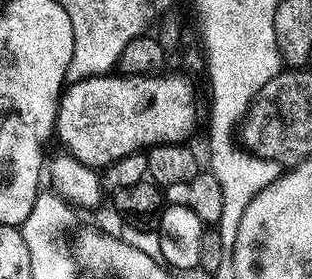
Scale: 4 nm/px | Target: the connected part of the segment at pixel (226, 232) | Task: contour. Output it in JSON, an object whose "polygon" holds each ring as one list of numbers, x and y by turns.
{"polygon":[[230,117,230,125,208,123,208,133,210,133,210,137,208,136,208,158,210,157,208,169,220,183,220,191,224,194,224,211,216,222,216,228,227,251,233,250,236,243,236,231,240,227,240,219,244,216,248,203,252,203,252,199,256,199,256,195,260,195,264,187,271,185,284,172,283,165,276,163,275,160,255,157,253,153,239,147,236,141,236,146,234,146,234,141,230,136,235,136,239,125,240,122,234,117]]}

